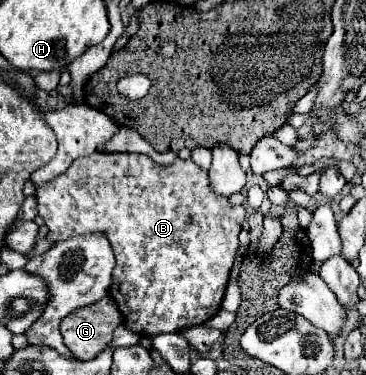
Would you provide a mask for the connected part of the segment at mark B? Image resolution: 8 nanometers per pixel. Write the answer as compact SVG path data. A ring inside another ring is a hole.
M95 152L77 158L65 174L39 186L35 196L39 200L39 216L49 228L47 238L51 242L89 232L107 234L117 260L109 294L129 330L141 336L179 332L199 326L219 312L247 210L243 206L231 208L227 198L213 194L207 172L193 164L193 160L177 158L173 166L159 166L143 154Z

